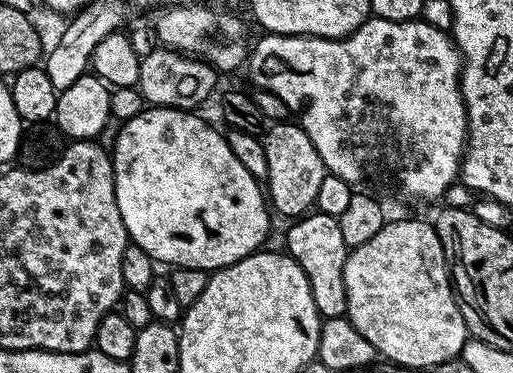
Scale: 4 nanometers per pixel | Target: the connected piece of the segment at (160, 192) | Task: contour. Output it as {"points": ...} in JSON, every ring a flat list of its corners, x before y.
{"points":[[146,106,142,112,136,114,131,120,121,125,118,137,114,140,112,147,112,159,114,162,114,189,116,190,116,206,120,206,120,218,124,218,126,235,133,243,139,244,145,252,159,265,170,264,174,268,204,268,217,270,227,268,229,264,235,264,251,256,253,252,259,251,270,232,270,216,268,211,268,200,264,195,263,185,248,170,244,170,240,158,232,154,232,146,228,146,225,135,217,132,206,120,201,120,198,114,190,110,180,108,155,108]]}

